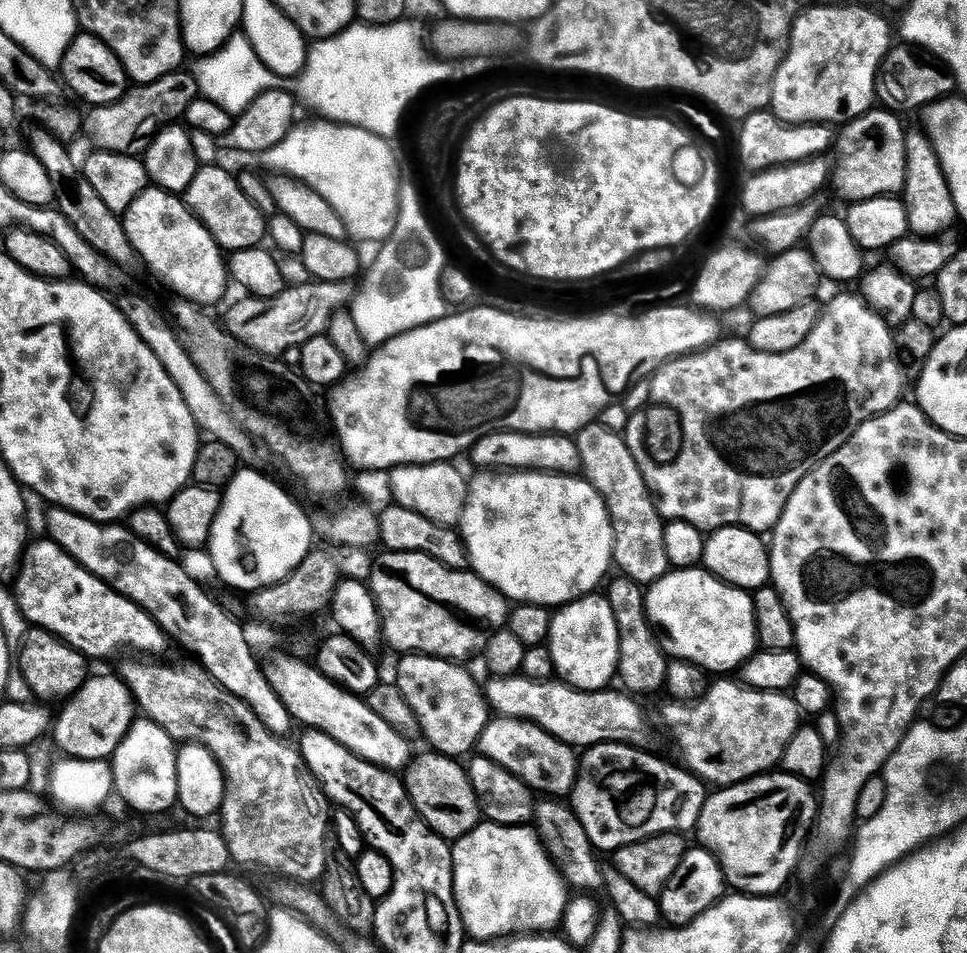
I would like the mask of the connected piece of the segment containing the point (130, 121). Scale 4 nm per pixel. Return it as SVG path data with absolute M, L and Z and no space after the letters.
M181 70L179 72L172 72L168 76L163 76L160 80L155 80L153 84L141 84L139 86L133 87L125 96L122 97L118 102L114 102L113 104L106 104L103 106L96 106L91 109L92 113L87 113L86 119L84 121L83 131L88 132L88 136L92 139L92 148L99 150L101 152L113 152L114 154L122 154L123 156L135 156L139 157L141 154L148 151L149 144L152 143L152 139L155 138L160 132L163 132L165 128L175 125L177 122L183 121L188 114L188 107L192 105L198 99L198 89L196 86L196 76L190 74L187 76L187 71Z

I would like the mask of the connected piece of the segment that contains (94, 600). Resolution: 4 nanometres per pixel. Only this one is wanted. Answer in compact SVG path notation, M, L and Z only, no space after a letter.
M43 539L25 551L15 573L16 605L29 625L54 633L86 658L112 656L119 648L160 652L170 644L169 637L165 636L160 625L133 600L113 590L105 580L90 574L69 552L63 552L53 544L51 539Z

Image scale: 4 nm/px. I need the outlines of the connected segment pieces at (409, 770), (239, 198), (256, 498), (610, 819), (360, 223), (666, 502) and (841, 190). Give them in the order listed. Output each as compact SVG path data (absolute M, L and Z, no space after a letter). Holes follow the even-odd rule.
M428 750L425 756L417 755L403 769L404 789L408 792L410 802L431 832L436 832L443 840L455 842L470 834L481 823L480 803L474 794L474 786L470 782L465 765L459 759L441 756Z
M201 167L194 182L190 182L186 193L186 203L190 211L203 222L208 236L219 244L225 253L231 254L259 248L266 240L266 218L242 194L242 186L235 175L231 176L224 168Z
M241 470L237 472L236 477L233 478L232 483L228 485L226 491L222 496L222 503L220 505L220 513L212 527L212 539L210 541L210 549L212 548L212 564L216 567L216 572L229 584L232 588L237 588L240 592L248 592L247 594L255 594L261 588L269 588L271 584L277 584L285 580L299 564L302 563L309 552L313 551L314 544L312 544L312 528L314 532L314 524L308 521L308 516L295 504L294 501L288 497L288 492L284 488L279 488L274 481L268 476L263 476L262 473L256 472L260 470Z
M596 744L579 757L576 785L570 793L570 807L582 822L582 830L590 838L597 853L614 854L622 846L642 842L651 836L661 836L667 832L690 834L696 832L702 806L710 792L705 781L693 774L687 767L675 768L648 752L639 752L639 747L631 744Z
M320 122L312 124L309 128L293 127L284 140L268 152L263 153L262 160L271 171L276 174L283 174L299 180L306 184L304 176L312 176L322 190L322 198L334 206L334 210L342 218L349 233L360 240L385 241L385 233L392 227L393 204L396 201L396 177L397 165L395 162L396 153L389 141L382 136L375 136L360 128L349 128L345 124L334 124L331 122Z
M856 295L838 297L821 315L818 326L814 326L810 338L806 338L806 342L802 342L802 346L798 346L786 354L759 352L754 350L752 345L744 338L740 338L740 340L725 340L724 338L701 351L678 355L668 360L655 373L657 376L652 376L650 381L653 390L656 391L656 398L672 402L672 404L680 404L680 414L682 414L682 418L680 418L680 438L684 440L684 448L682 448L682 454L680 454L680 466L674 466L672 472L670 470L654 472L656 468L652 468L652 462L646 460L646 456L640 448L640 432L642 432L640 418L629 419L626 433L630 454L634 454L634 462L638 462L638 466L642 470L642 478L648 484L648 491L652 493L660 515L668 522L681 520L687 524L696 524L699 521L699 516L716 516L719 512L728 512L732 508L732 500L740 500L740 512L734 513L733 516L720 516L717 520L710 521L707 531L713 533L717 532L719 528L749 528L751 532L764 534L764 531L767 533L769 530L775 529L777 522L782 518L786 502L790 498L790 494L794 494L798 482L802 482L802 478L806 478L806 474L810 474L822 461L830 458L830 454L838 451L841 444L851 441L853 435L848 432L848 424L852 424L852 420L856 420L856 396L852 396L852 392L856 392L856 384L864 388L864 400L860 400L860 404L868 404L868 412L874 413L876 417L889 412L890 409L901 403L903 396L900 395L904 392L904 376L900 373L900 366L896 362L896 354L898 354L898 347L893 331L883 321L882 317L877 316L864 300ZM832 416L840 416L840 420L844 420L844 428L836 428L836 420L832 420Z
M873 110L860 116L857 120L851 121L839 129L838 135L834 140L834 153L836 152L836 164L834 160L834 167L830 172L830 184L836 187L836 192L842 199L847 202L859 202L861 200L877 200L879 196L887 196L889 198L895 197L897 194L903 193L904 183L906 182L906 174L908 173L908 140L904 136L904 128L900 125L901 117L895 112L887 110Z

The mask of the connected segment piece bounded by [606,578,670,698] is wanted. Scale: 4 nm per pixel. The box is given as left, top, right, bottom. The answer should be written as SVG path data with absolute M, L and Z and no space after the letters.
M619 578L612 585L607 585L606 599L610 602L610 610L614 610L614 622L618 626L618 646L620 647L620 666L618 669L618 680L625 693L633 697L652 696L655 692L663 693L668 682L669 657L664 655L660 644L656 640L656 633L651 624L648 623L648 611L644 605L645 589L627 578Z

